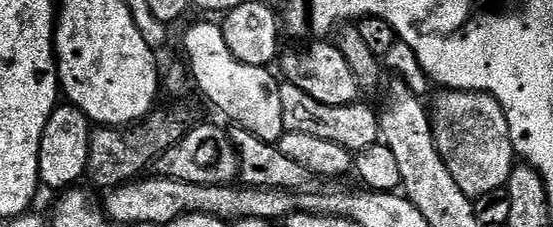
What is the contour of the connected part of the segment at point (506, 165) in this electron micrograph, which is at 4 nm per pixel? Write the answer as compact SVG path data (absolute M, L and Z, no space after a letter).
M443 88L438 93L435 103L429 106L431 129L435 132L437 152L445 160L453 180L457 180L457 188L472 200L485 196L485 192L504 189L517 165L517 155L501 104L485 92Z

